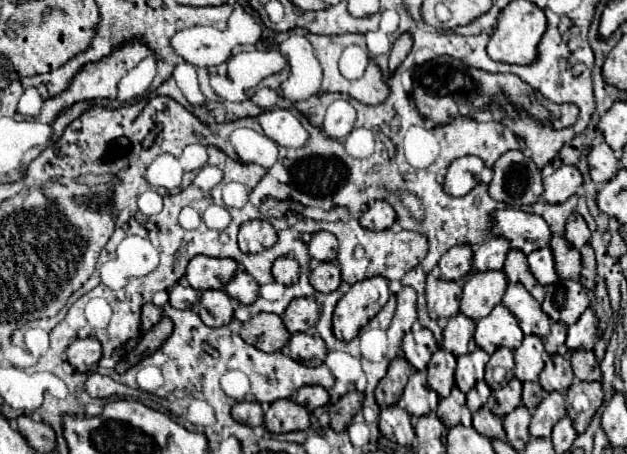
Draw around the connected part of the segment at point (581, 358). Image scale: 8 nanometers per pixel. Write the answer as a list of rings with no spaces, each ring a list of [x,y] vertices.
[[[587,350],[571,352],[571,366],[573,366],[573,372],[575,372],[575,376],[579,380],[593,382],[593,380],[601,380],[603,378],[599,362],[597,362],[593,352],[587,352]]]

